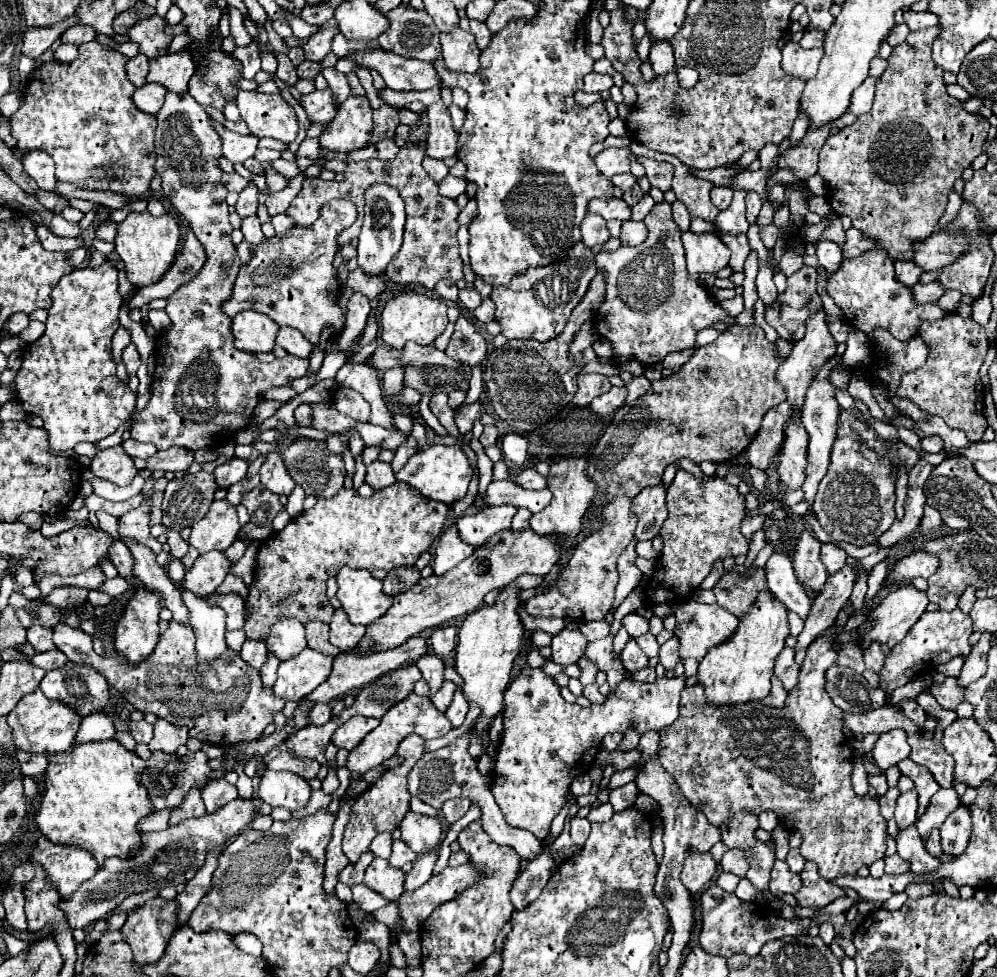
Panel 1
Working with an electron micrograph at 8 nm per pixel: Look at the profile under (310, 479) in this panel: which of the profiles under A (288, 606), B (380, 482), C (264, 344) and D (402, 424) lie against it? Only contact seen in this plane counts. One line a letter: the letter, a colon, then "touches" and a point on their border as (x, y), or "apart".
A: touches (332, 496)
B: apart
C: apart
D: apart

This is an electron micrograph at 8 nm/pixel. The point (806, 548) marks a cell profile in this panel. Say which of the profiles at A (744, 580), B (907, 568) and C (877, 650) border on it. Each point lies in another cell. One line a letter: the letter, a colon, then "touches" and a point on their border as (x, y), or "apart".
A: apart
B: apart
C: apart

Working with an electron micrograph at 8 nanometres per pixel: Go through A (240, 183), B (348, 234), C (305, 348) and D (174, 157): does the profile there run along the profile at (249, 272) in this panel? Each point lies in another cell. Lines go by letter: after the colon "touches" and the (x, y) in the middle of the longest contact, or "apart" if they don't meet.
A: apart
B: touches (343, 229)
C: touches (299, 332)
D: touches (232, 286)

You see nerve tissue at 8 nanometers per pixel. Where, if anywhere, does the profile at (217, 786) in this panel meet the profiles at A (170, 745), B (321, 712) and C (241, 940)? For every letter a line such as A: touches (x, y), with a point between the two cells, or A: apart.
A: apart
B: apart
C: apart

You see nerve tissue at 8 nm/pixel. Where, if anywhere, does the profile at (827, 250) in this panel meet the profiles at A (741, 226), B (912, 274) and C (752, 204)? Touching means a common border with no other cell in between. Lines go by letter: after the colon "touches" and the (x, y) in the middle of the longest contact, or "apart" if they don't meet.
A: apart
B: apart
C: apart

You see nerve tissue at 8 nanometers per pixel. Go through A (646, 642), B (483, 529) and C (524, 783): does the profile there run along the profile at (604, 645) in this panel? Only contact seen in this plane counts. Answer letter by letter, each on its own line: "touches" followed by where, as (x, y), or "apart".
A: apart
B: apart
C: touches (617, 685)

